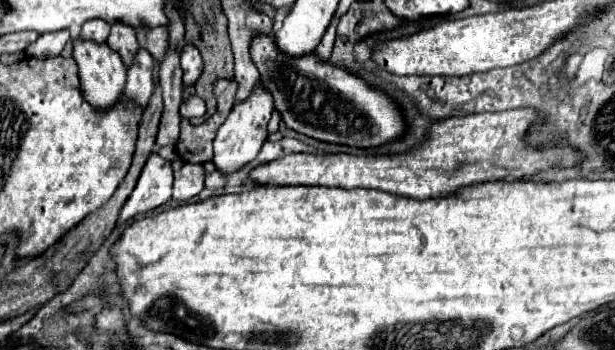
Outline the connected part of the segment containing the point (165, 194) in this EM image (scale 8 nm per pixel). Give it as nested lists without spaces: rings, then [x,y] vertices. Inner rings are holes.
[[[156,152],[146,160],[144,170],[136,182],[136,188],[128,196],[124,208],[120,210],[118,224],[126,220],[146,214],[158,206],[162,206],[172,196],[172,164],[160,158]]]

